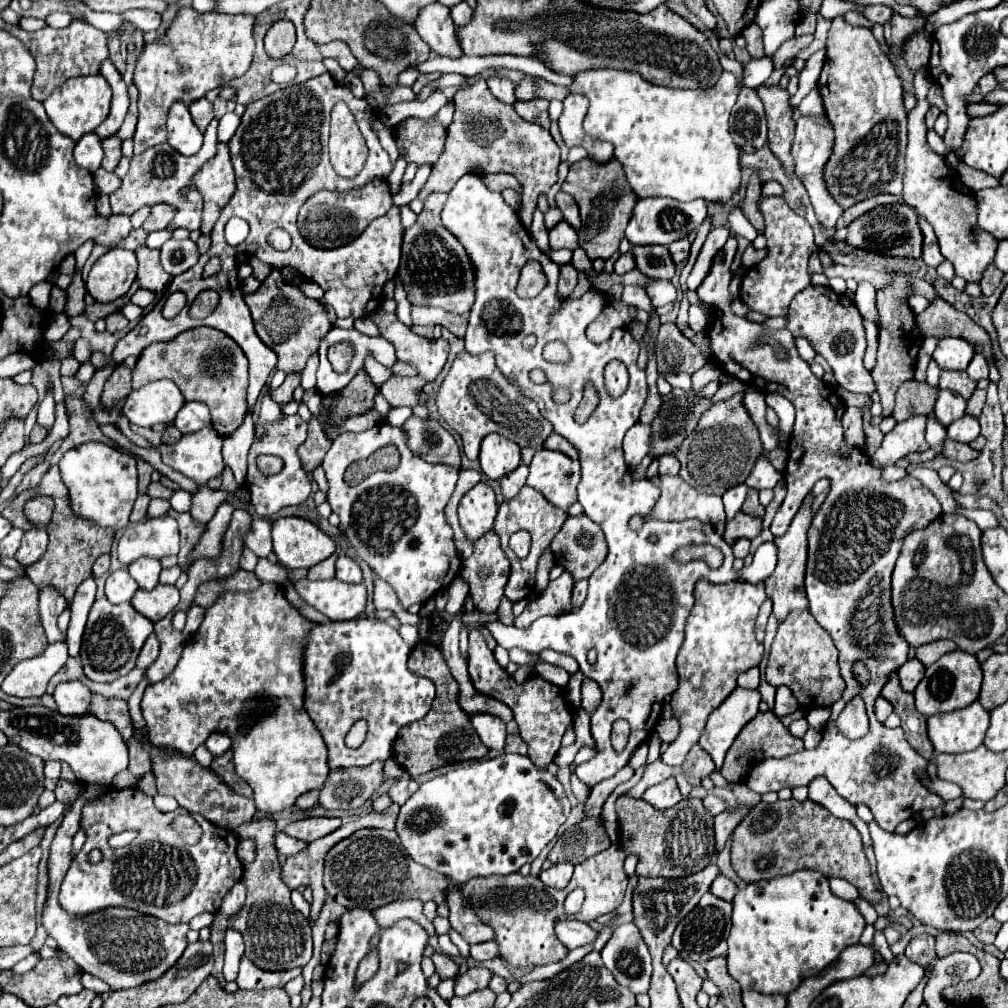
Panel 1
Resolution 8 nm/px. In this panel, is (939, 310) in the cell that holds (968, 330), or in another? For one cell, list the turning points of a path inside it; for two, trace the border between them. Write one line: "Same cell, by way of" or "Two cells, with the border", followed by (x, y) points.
Same cell, by way of (954, 322)

